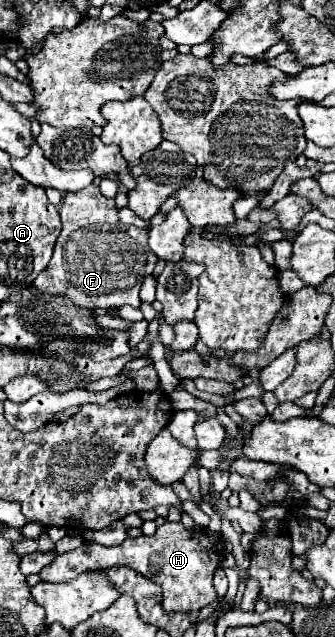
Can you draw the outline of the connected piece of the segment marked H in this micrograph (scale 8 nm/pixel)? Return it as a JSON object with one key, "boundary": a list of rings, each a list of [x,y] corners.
{"boundary":[[[166,521],[156,529],[154,535],[140,535],[136,539],[126,539],[116,547],[104,547],[96,543],[82,543],[78,549],[68,551],[64,555],[56,555],[52,565],[46,565],[38,575],[42,581],[62,583],[78,577],[90,569],[108,569],[126,565],[156,585],[162,587],[162,609],[166,613],[190,613],[200,611],[204,605],[218,599],[216,589],[212,585],[214,571],[220,567],[226,555],[224,543],[218,533],[210,529],[184,529],[184,525]]]}

